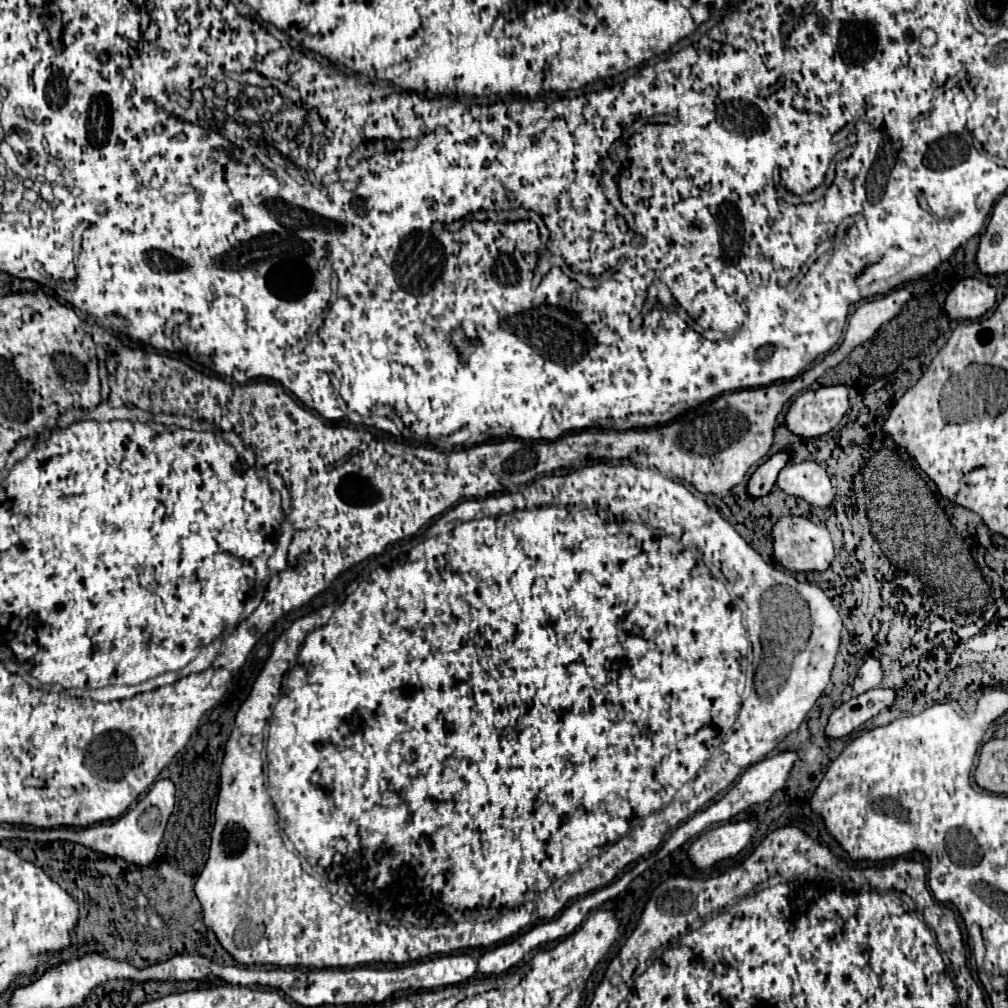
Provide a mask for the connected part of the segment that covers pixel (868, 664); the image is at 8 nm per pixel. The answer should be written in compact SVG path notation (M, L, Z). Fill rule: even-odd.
M873 657L867 659L863 663L863 667L859 669L855 681L853 681L853 691L859 695L859 693L865 693L865 691L877 687L881 683L881 675L883 675L881 663L877 659L873 659Z

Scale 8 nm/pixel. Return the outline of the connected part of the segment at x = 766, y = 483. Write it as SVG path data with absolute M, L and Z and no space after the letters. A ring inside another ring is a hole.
M781 451L781 453L771 455L763 465L759 465L757 471L751 475L751 479L747 483L749 497L757 499L757 497L769 495L771 489L773 489L773 485L775 485L777 473L787 465L787 461L789 461L789 453Z

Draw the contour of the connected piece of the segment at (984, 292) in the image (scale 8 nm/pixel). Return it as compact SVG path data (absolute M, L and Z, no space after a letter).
M961 279L945 299L949 319L977 319L995 305L995 289L979 279Z

